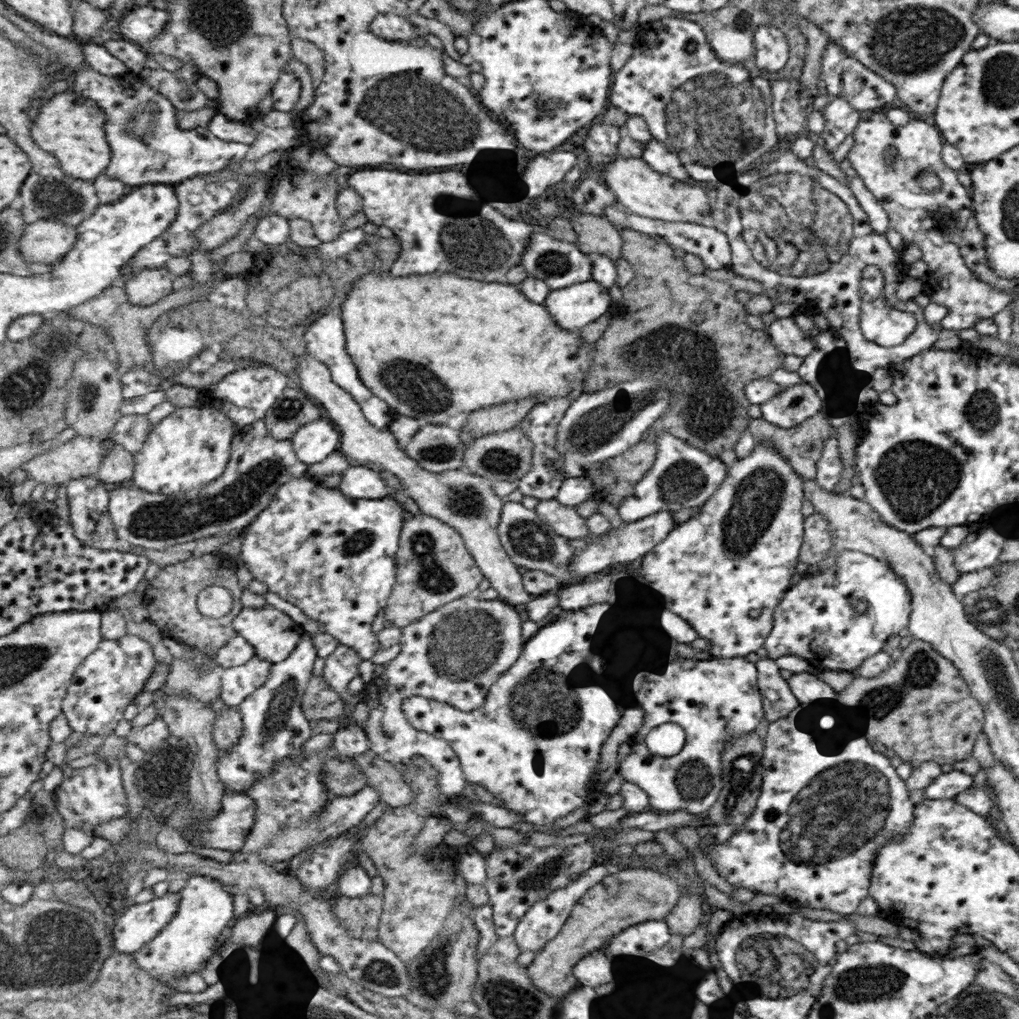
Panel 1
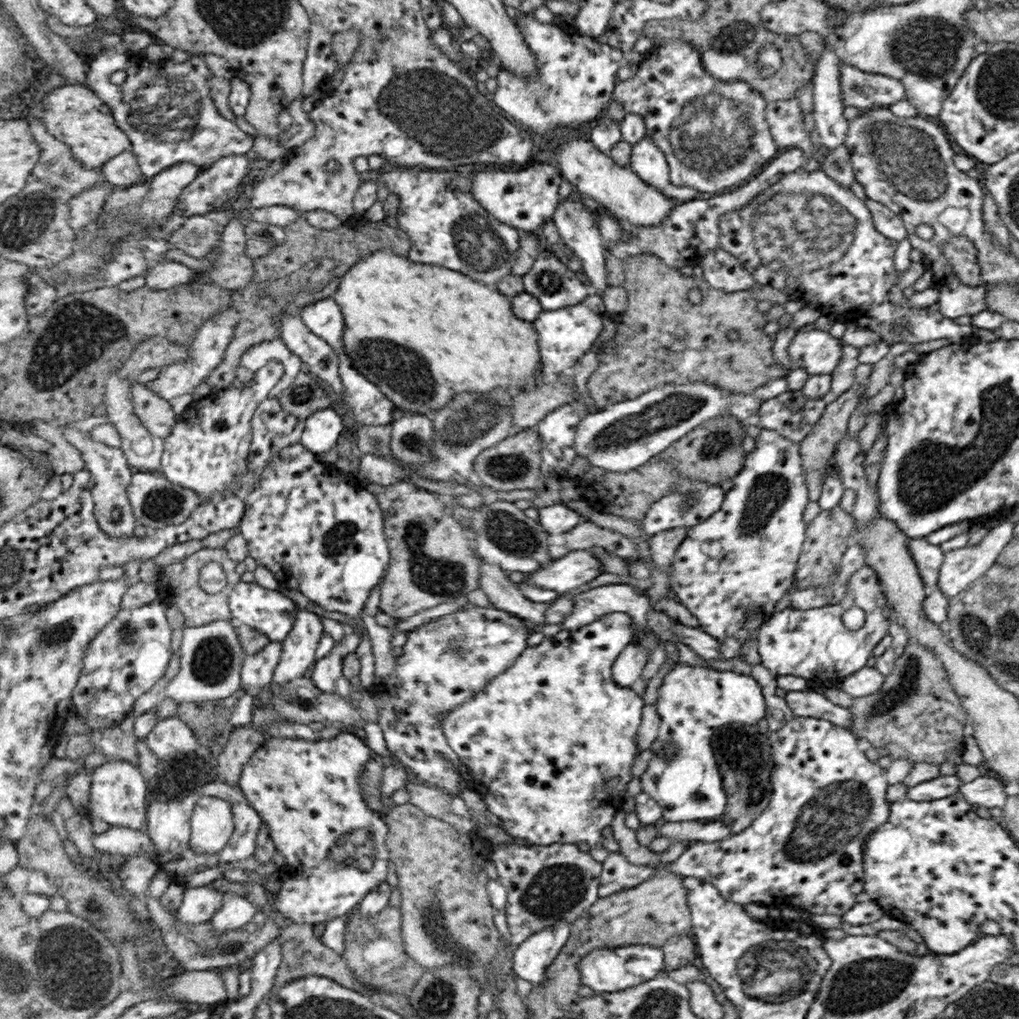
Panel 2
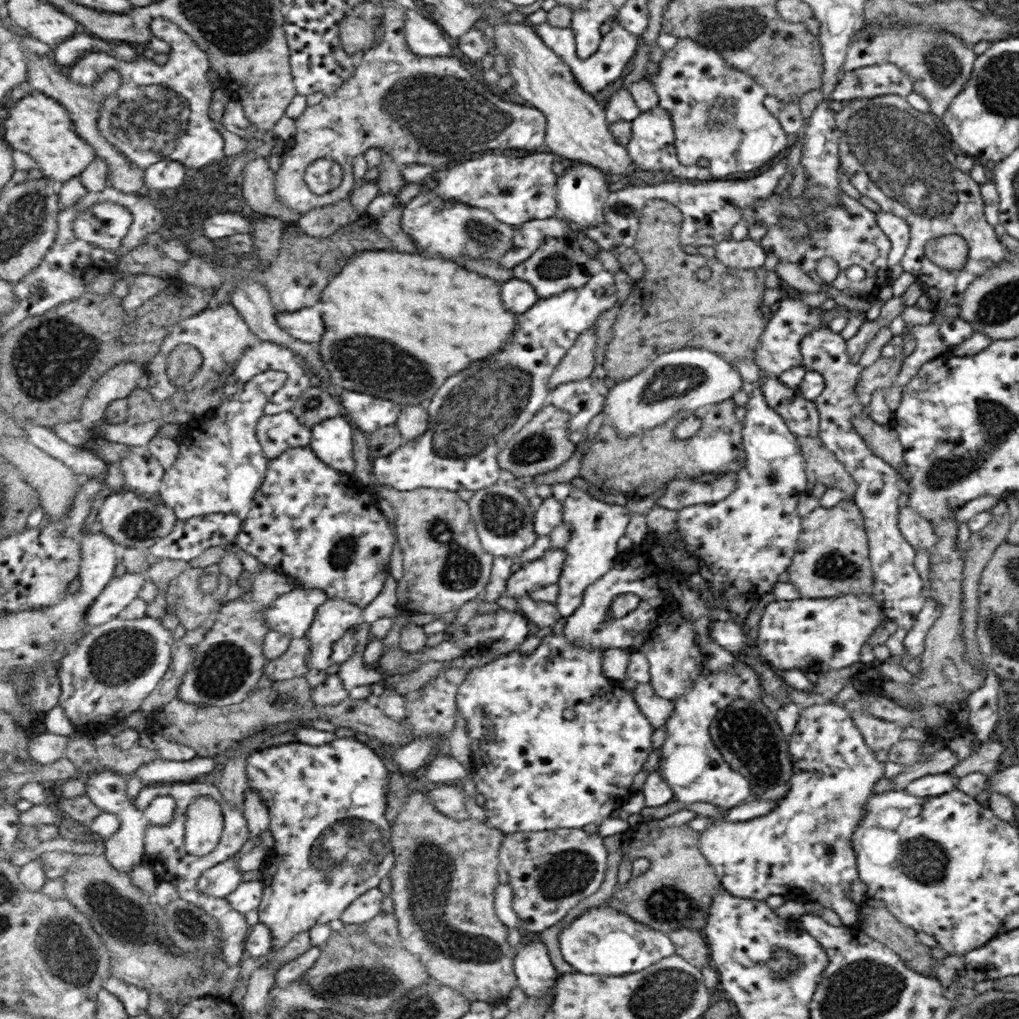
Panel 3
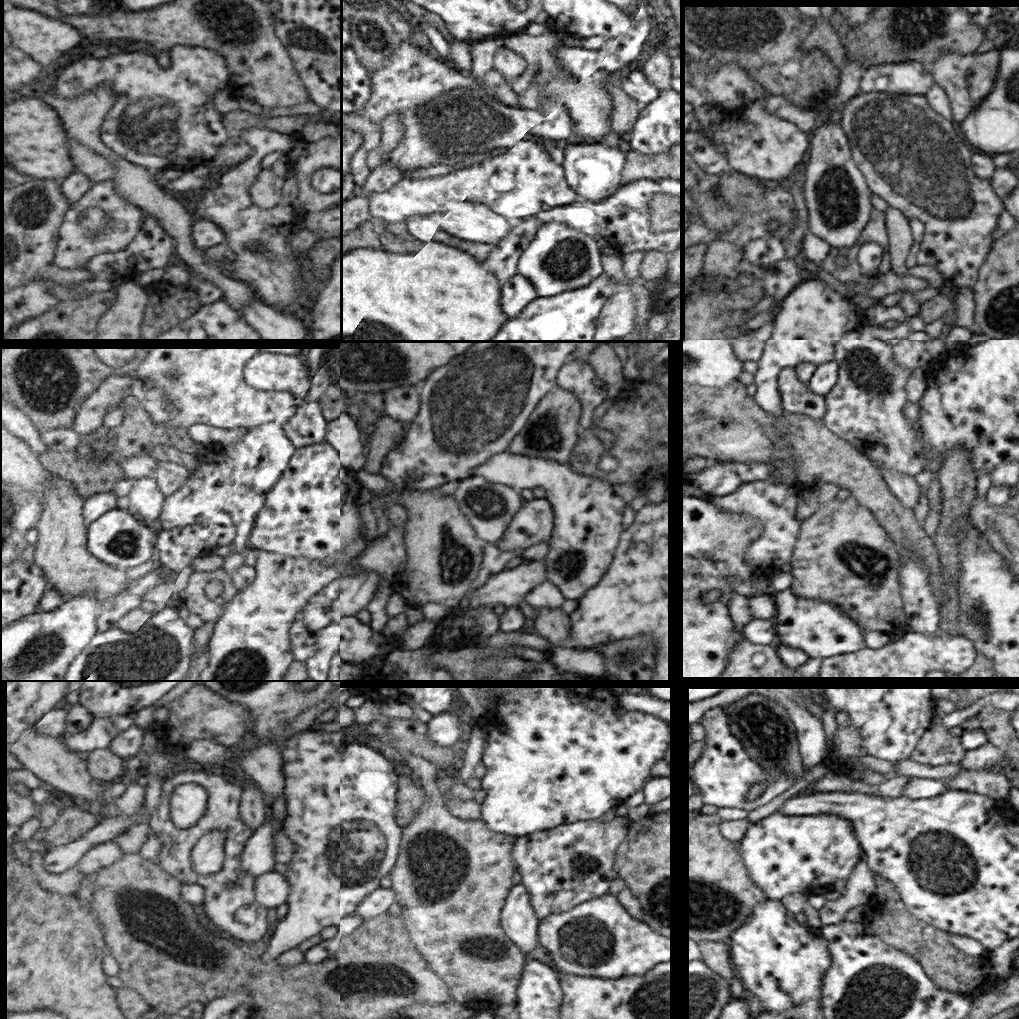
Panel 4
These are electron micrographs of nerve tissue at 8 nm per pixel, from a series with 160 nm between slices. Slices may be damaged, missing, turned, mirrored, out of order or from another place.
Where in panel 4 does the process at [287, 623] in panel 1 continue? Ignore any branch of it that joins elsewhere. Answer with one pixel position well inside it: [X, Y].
[316, 617]

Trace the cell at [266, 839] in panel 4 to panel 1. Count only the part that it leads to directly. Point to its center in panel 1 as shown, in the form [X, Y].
[140, 924]

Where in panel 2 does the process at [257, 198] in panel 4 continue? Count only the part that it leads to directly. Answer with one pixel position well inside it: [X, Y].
[254, 16]

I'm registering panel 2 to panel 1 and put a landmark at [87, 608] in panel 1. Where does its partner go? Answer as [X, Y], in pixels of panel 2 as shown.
[102, 587]

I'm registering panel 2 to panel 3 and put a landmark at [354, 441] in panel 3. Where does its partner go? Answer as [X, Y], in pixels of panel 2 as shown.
[350, 431]

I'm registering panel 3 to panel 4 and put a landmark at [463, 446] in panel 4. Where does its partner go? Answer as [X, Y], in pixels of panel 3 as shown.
[468, 451]

